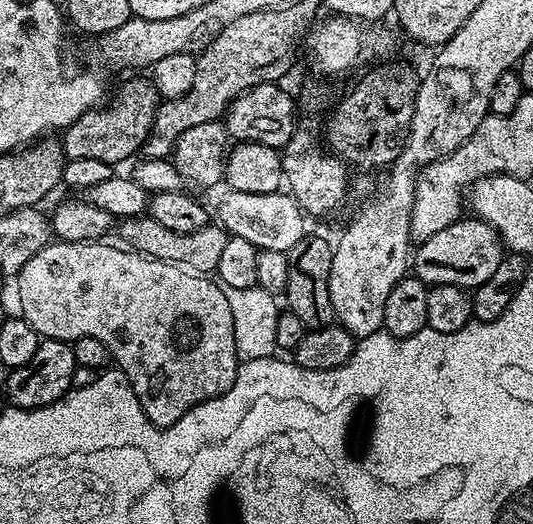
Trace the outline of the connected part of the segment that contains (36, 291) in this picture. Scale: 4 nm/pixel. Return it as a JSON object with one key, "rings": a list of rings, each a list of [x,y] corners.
{"rings":[[[52,241],[28,265],[18,270],[16,282],[18,282],[18,303],[22,306],[21,318],[27,319],[32,329],[38,331],[42,339],[60,339],[73,341],[80,337],[96,337],[96,341],[104,341],[104,345],[110,351],[110,358],[116,364],[117,370],[128,377],[140,405],[147,417],[158,427],[170,427],[184,413],[188,413],[196,405],[200,405],[209,399],[215,399],[223,391],[230,388],[231,383],[236,381],[240,360],[236,353],[236,337],[231,335],[232,323],[230,322],[230,310],[222,297],[222,287],[216,285],[215,280],[202,273],[187,271],[179,267],[177,263],[165,263],[159,259],[149,259],[147,255],[140,255],[137,251],[131,251],[125,246],[109,247],[106,241],[95,241],[92,243],[63,243]]]}

